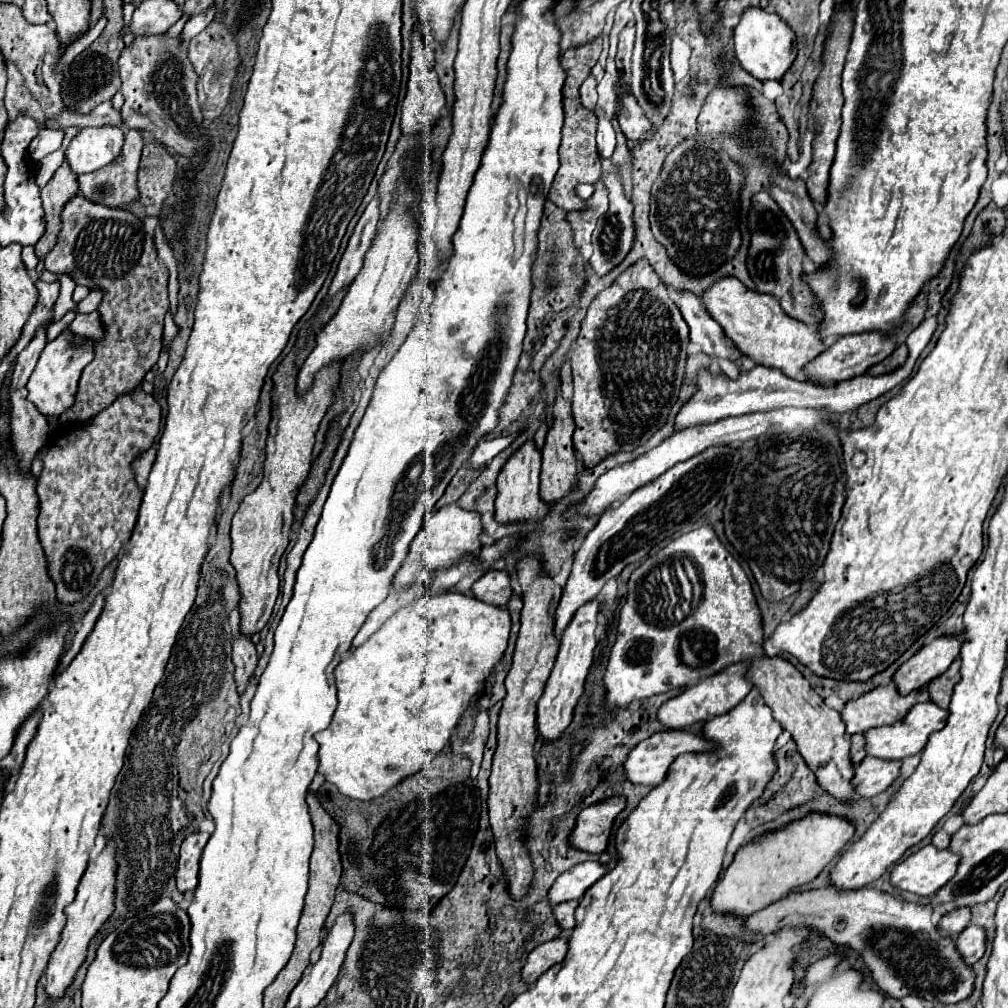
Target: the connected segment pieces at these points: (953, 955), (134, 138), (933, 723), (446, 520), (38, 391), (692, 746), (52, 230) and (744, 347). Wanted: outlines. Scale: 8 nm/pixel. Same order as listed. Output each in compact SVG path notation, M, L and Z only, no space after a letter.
M824 887L824 889L814 889L814 891L794 891L794 893L786 895L784 899L768 905L766 909L756 911L754 915L750 915L746 919L746 929L762 933L762 935L776 933L784 927L794 927L794 925L812 925L812 927L820 929L834 945L848 945L850 949L854 949L862 957L874 983L894 999L902 999L902 997L914 993L928 1001L958 1003L958 1001L970 997L974 991L976 973L960 957L954 939L950 939L948 935L940 935L938 925L932 923L932 907L930 905L900 901L894 895L878 891L874 887L852 891L852 895L836 895L836 891Z
M132 129L132 131L126 133L126 141L124 141L122 153L120 153L120 157L116 157L116 159L112 161L112 165L102 167L100 171L94 171L94 173L78 175L80 193L82 193L88 201L92 201L92 203L106 205L106 207L112 207L112 209L120 209L120 207L124 207L124 205L134 203L134 201L140 197L140 193L138 193L138 179L136 179L140 155L142 155L142 131Z
M932 701L914 705L914 707L908 711L908 715L902 719L902 723L898 721L898 723L894 723L894 725L876 727L876 729L868 731L868 733L866 733L866 751L868 751L868 755L880 757L880 759L904 759L904 757L916 755L916 753L920 753L920 751L924 749L930 733L944 729L946 719L948 719L948 711L946 711L946 709L940 709L940 707L938 707L936 703L932 703Z
M446 505L434 513L430 513L424 521L424 529L418 533L418 537L412 541L410 547L410 561L402 565L402 569L398 571L396 579L394 579L394 587L400 587L400 591L404 587L410 587L414 575L422 569L428 567L430 571L438 571L444 567L452 567L458 561L462 561L464 555L472 555L478 557L482 543L480 543L480 535L484 531L484 525L480 521L480 513L476 511L466 511L458 505Z
M64 329L52 343L48 343L26 385L28 401L32 401L44 417L60 417L66 409L74 405L82 369L92 361L92 347L88 347L88 343L84 343L84 347L72 347L72 339L78 337L70 329Z
M670 729L670 731L650 735L648 739L640 741L640 743L632 749L632 755L628 755L626 773L628 773L628 779L630 779L632 783L656 787L656 785L660 785L660 783L666 779L668 769L670 769L670 765L674 763L674 759L676 759L678 755L682 755L682 753L710 753L712 749L716 749L716 743L704 739L702 735L694 735L694 733L688 733L688 731Z
M64 159L64 163L56 169L52 179L42 189L42 203L44 203L44 211L46 211L46 233L40 239L40 243L36 243L36 247L34 247L36 257L40 261L44 261L44 257L56 245L56 239L58 239L58 233L60 233L60 213L62 213L64 205L76 193L78 193L76 173L72 173L68 161Z
M736 277L720 279L702 295L702 301L706 311L722 325L724 333L734 341L742 355L750 357L756 365L780 369L784 375L790 375L790 379L808 379L804 367L826 349L814 327L788 317L776 297L746 289Z

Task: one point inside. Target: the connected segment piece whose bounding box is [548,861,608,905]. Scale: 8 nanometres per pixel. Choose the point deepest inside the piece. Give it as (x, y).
(573, 883)

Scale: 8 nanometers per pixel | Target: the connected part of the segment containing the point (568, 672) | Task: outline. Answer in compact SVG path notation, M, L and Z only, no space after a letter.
M590 601L584 607L580 607L570 625L566 627L564 635L562 635L562 643L558 649L558 657L556 657L556 665L550 673L550 679L546 683L544 695L538 699L538 709L536 709L536 721L538 721L538 731L540 737L546 743L558 741L562 737L562 733L566 731L566 727L572 721L574 715L574 707L578 703L578 697L584 693L584 679L588 675L588 669L594 661L594 649L596 649L596 627L598 627L598 601Z

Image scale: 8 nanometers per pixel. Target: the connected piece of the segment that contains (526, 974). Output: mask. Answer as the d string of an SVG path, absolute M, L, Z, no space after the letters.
M552 939L548 943L536 947L528 955L528 961L522 969L522 979L526 983L536 983L544 971L562 963L566 953L568 953L568 939Z

